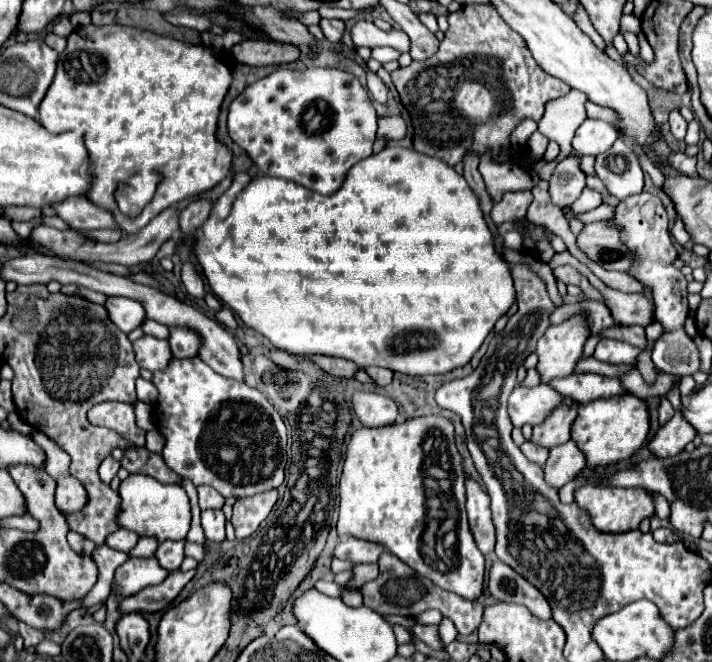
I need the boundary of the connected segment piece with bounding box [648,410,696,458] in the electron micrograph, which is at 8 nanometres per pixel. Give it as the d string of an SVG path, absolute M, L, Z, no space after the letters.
M680 410L666 422L666 426L662 426L656 436L648 442L648 448L654 456L660 458L668 458L674 454L680 454L684 450L684 446L688 442L692 442L696 438L696 430L692 430L692 426L688 426L688 422L684 422L684 418L680 418Z

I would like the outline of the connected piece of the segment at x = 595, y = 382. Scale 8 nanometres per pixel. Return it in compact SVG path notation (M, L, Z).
M570 374L568 378L556 378L556 382L548 382L548 386L556 388L556 392L564 396L580 400L580 404L616 396L618 392L624 390L618 378L606 378L598 374Z

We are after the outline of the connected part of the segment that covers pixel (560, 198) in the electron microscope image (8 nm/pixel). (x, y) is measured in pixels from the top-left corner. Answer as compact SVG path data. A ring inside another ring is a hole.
M564 158L552 172L548 194L552 204L556 204L558 208L566 208L572 206L572 202L580 196L584 186L586 178L580 170L578 158Z

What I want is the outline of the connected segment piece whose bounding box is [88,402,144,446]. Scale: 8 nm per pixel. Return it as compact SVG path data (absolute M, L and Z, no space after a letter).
M102 402L90 408L88 420L96 426L104 426L120 432L136 446L144 446L144 430L134 422L134 408L124 402Z

